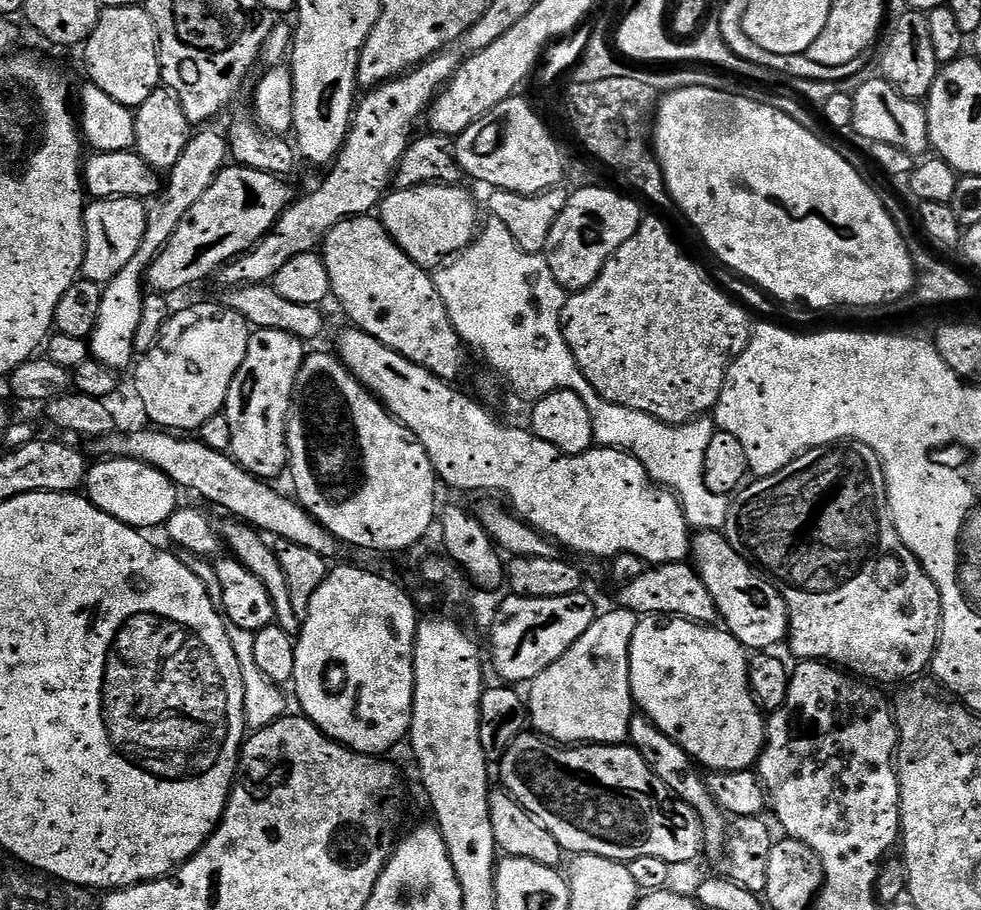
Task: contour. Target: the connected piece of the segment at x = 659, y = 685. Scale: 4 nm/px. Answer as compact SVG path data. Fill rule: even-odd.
M648 614L637 623L630 650L630 686L635 707L649 716L701 769L747 772L759 761L766 739L766 716L749 684L749 653L720 626L695 624L687 618Z

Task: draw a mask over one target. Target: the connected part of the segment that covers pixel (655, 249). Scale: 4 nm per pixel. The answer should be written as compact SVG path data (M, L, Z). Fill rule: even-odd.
M641 219L640 229L633 234L614 253L610 262L598 274L598 278L590 286L573 292L565 299L564 309L560 315L560 329L564 332L566 342L582 370L582 374L594 386L594 390L606 402L614 402L618 406L626 406L630 410L638 410L642 414L650 414L667 424L685 424L695 420L705 414L711 413L716 407L718 398L725 395L724 380L729 379L728 367L736 361L742 354L742 350L748 345L748 340L752 336L754 324L748 321L748 316L723 292L720 288L715 288L708 281L708 276L676 245L676 240L672 237L672 232L660 220Z

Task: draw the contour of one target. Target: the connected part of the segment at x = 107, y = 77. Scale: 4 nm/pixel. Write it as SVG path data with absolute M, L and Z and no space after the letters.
M147 7L104 8L98 18L98 26L94 26L94 34L83 45L84 64L88 67L87 79L98 85L114 102L122 102L122 106L133 110L142 106L154 90L161 87L160 78L160 39L156 33L154 22L150 18Z

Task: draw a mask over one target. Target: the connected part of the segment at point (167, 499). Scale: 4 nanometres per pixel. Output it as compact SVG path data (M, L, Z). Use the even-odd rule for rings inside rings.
M117 456L100 458L95 463L89 467L88 474L84 477L83 491L88 501L98 506L98 510L110 514L110 518L137 530L149 530L148 528L156 528L159 524L160 527L167 525L168 520L178 511L176 483L166 478L162 470L141 460Z

